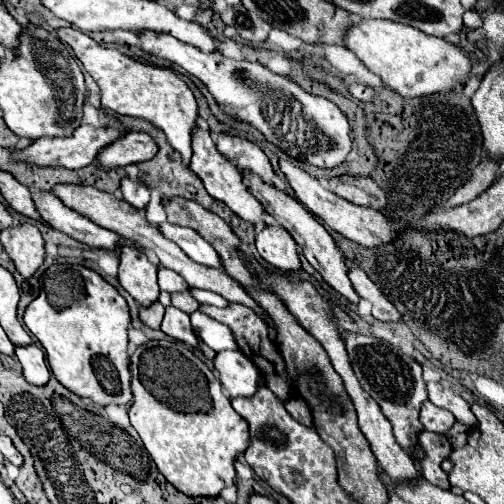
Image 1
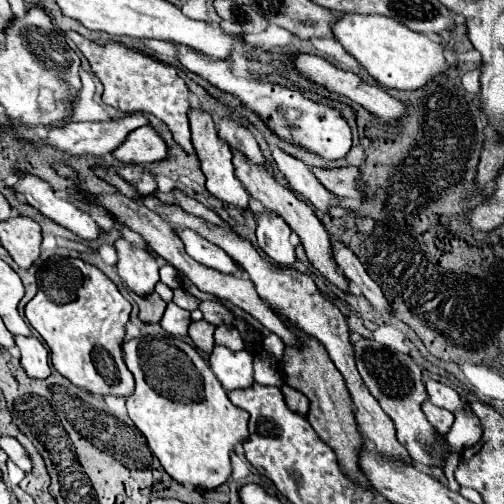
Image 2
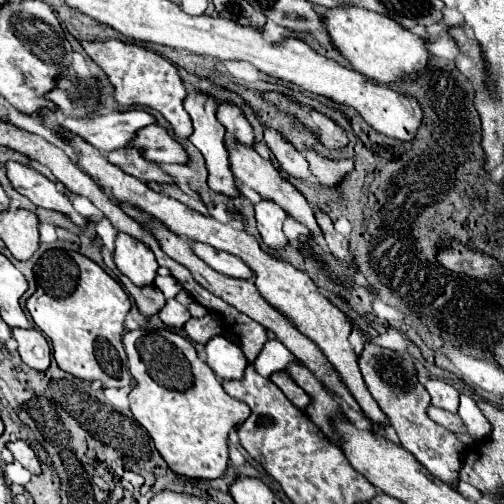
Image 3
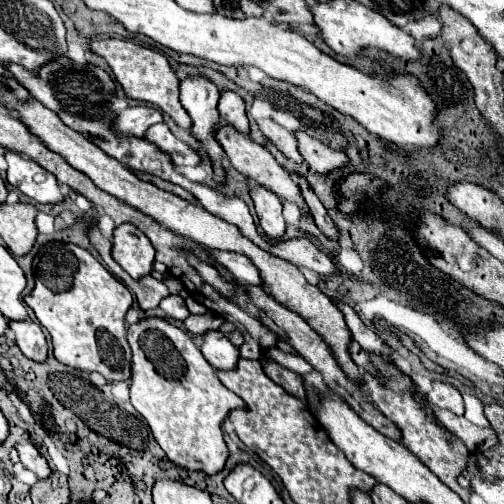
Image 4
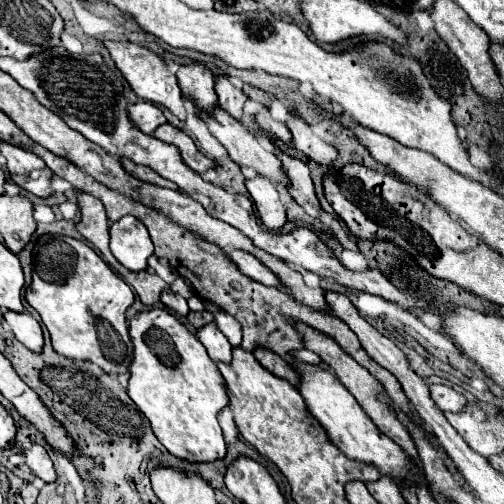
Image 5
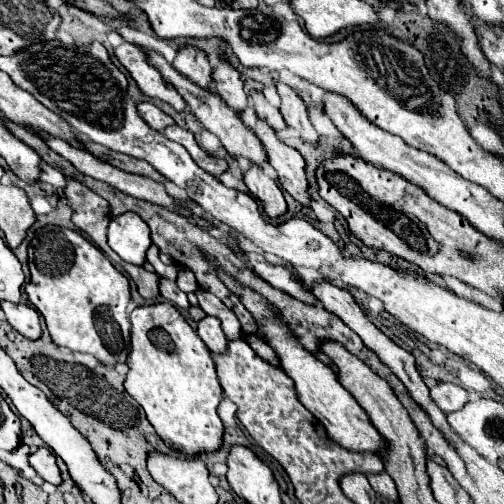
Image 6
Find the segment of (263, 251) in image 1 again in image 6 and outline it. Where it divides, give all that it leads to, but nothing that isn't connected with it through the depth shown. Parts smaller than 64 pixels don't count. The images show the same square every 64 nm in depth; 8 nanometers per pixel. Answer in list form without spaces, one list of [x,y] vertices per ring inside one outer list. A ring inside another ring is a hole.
[[[252,164],[250,170],[244,174],[244,182],[246,182],[250,194],[256,200],[260,200],[262,212],[268,220],[278,220],[282,214],[286,214],[286,202],[284,202],[278,182],[274,182],[270,176],[266,176],[262,168],[256,168]]]

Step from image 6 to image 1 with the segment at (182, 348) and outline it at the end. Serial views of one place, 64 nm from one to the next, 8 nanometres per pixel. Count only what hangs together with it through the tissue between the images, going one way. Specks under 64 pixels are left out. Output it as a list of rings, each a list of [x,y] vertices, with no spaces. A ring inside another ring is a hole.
[[[174,338],[150,340],[130,356],[132,368],[132,406],[130,422],[138,432],[144,450],[150,454],[158,472],[172,482],[182,494],[192,498],[216,498],[226,484],[234,484],[234,462],[250,446],[248,424],[234,412],[230,398],[224,394],[214,372],[186,346]]]

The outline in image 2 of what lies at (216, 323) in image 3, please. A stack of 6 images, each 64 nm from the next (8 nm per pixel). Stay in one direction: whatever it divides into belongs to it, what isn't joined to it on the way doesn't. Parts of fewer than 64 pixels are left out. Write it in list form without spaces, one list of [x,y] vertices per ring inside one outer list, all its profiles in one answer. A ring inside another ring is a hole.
[[[200,320],[200,322],[192,322],[190,328],[188,328],[188,334],[190,334],[190,340],[194,342],[194,346],[198,350],[202,350],[204,354],[208,354],[212,350],[212,332],[214,332],[216,326],[208,324],[206,320]]]

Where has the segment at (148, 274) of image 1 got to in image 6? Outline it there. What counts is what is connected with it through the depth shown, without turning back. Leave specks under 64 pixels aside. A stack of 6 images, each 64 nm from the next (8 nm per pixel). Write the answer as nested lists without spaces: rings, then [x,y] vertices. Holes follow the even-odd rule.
[[[134,212],[114,216],[108,226],[108,244],[124,262],[142,266],[146,262],[146,252],[152,246],[148,224]]]

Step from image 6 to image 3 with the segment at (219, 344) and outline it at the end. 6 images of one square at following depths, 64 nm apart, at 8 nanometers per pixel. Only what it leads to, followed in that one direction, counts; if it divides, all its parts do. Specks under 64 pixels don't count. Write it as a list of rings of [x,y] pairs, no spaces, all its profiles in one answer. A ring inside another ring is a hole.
[[[214,336],[206,344],[206,358],[208,366],[220,380],[242,380],[248,360],[238,344],[230,342],[224,336]]]

